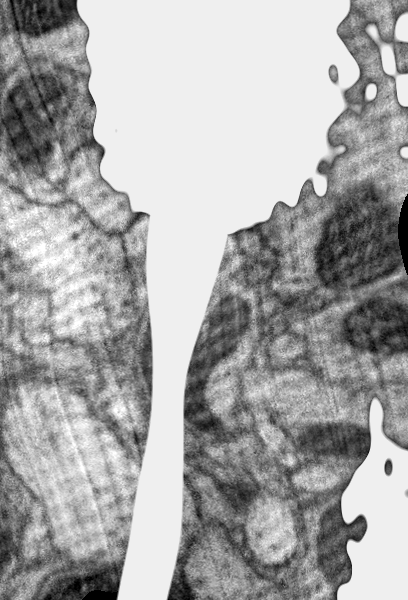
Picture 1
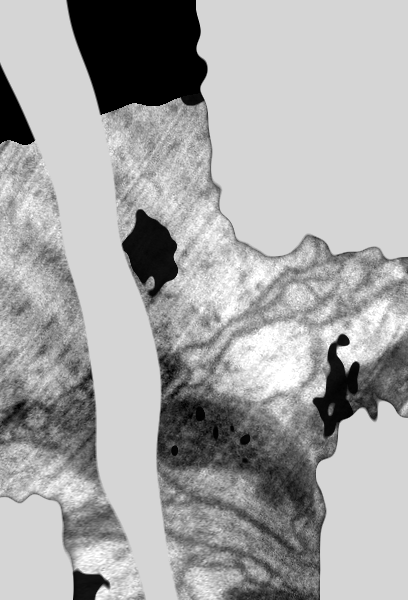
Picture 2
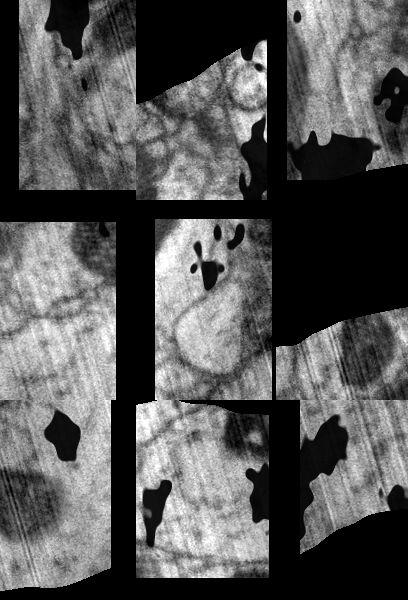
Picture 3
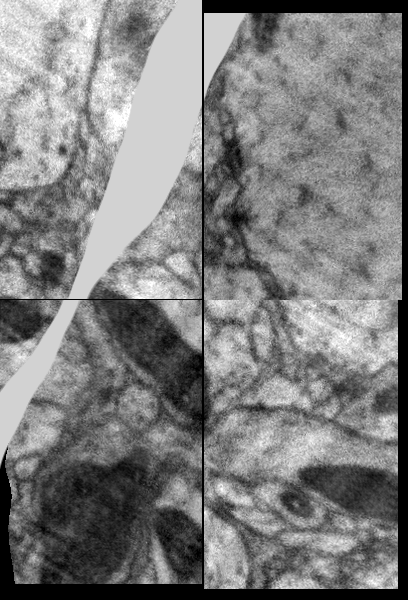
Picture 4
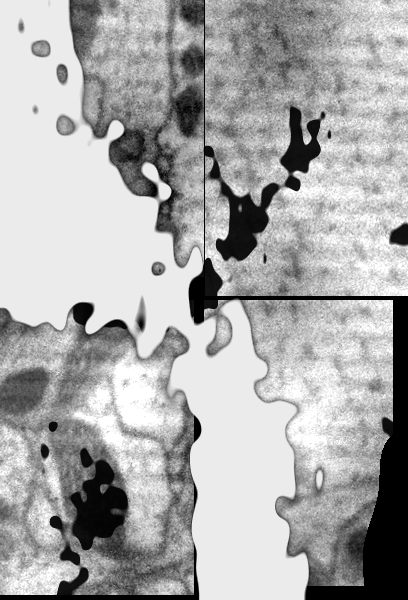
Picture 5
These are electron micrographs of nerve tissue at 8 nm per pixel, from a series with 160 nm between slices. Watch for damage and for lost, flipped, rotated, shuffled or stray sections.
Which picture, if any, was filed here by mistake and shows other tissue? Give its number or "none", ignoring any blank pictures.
none

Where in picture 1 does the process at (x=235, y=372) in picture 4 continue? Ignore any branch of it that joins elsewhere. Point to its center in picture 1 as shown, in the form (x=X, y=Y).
(x=88, y=275)

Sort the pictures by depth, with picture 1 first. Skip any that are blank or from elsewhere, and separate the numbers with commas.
1, 3, 4, 5, 2

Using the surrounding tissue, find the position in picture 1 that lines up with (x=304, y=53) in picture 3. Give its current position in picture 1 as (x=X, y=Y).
(x=303, y=417)

